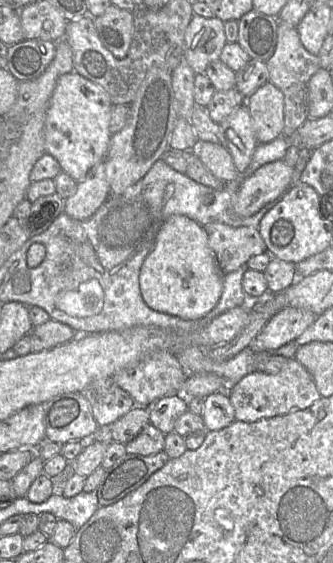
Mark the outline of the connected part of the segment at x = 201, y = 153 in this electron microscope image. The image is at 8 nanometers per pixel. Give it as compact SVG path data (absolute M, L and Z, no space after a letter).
M200 141L195 153L207 169L224 182L233 181L242 175L238 172L229 150L221 144Z

